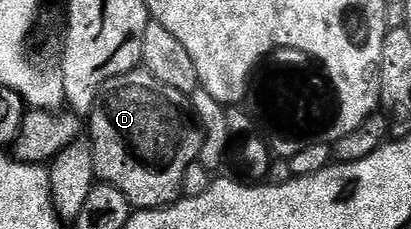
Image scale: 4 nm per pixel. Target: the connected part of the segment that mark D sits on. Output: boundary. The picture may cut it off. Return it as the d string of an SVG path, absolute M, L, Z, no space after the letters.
M143 70L127 72L100 87L100 96L90 117L90 147L96 179L122 190L133 209L155 210L177 203L186 170L201 159L206 136L194 115L194 104L188 100L191 99L185 93L175 92Z

